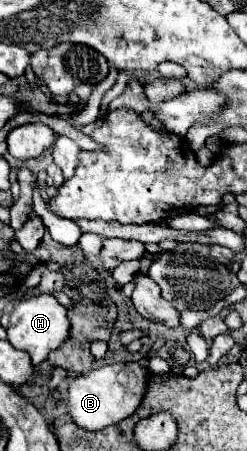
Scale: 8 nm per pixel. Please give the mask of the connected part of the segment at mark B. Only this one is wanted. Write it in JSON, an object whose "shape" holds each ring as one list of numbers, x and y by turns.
{"shape":[[120,362,94,368,72,380,68,388,68,414,72,420,86,430,104,430,106,426,126,420,144,398,148,384,148,370,140,362]]}

